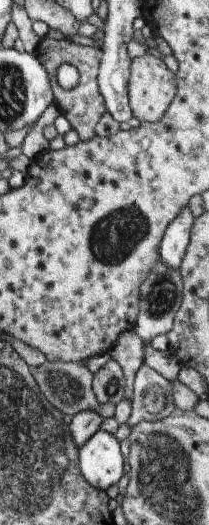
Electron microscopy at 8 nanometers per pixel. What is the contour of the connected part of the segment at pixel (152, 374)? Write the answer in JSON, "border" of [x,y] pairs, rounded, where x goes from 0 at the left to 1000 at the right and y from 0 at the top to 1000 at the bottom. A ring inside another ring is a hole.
{"border":[[[703,693],[636,701],[646,750],[617,810],[675,802],[770,802],[837,783],[828,733]]]}

